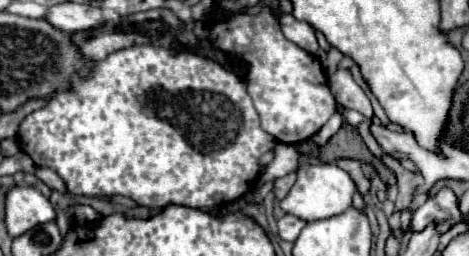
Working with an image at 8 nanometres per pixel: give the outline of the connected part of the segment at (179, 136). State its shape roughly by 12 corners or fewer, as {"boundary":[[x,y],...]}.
{"boundary":[[194,52],[106,56],[20,124],[72,194],[244,196],[276,138]]}

